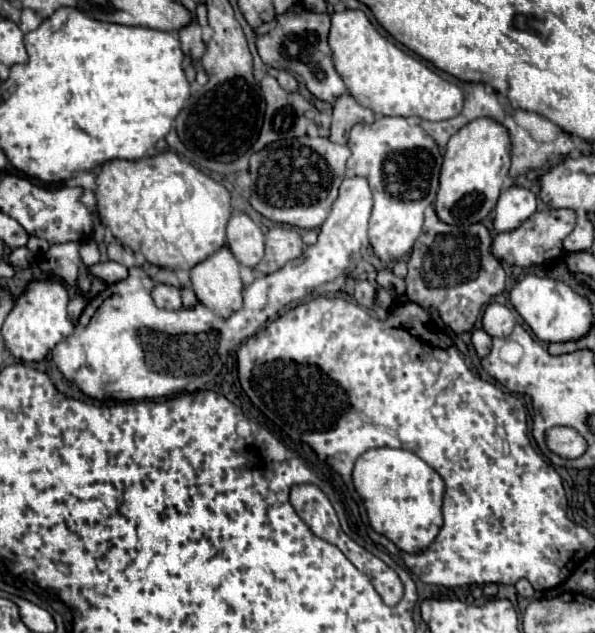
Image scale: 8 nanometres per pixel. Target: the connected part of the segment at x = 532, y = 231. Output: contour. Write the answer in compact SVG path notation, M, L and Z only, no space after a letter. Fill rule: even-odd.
M545 209L533 213L527 221L523 221L517 229L507 233L497 233L493 237L493 253L517 267L531 267L531 265L551 265L565 255L563 239L575 227L575 213L569 209Z

